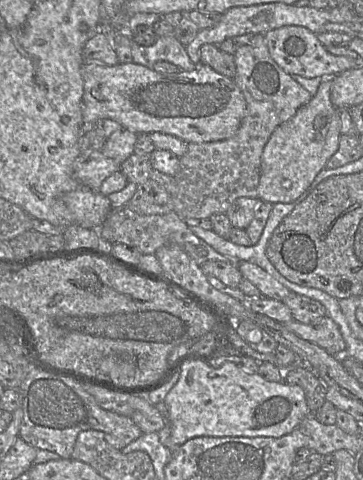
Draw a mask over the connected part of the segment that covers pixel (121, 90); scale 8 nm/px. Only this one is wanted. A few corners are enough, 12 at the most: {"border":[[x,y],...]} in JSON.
{"border":[[84,63],[82,134],[100,119],[189,143],[246,112],[207,64],[162,74]]}

